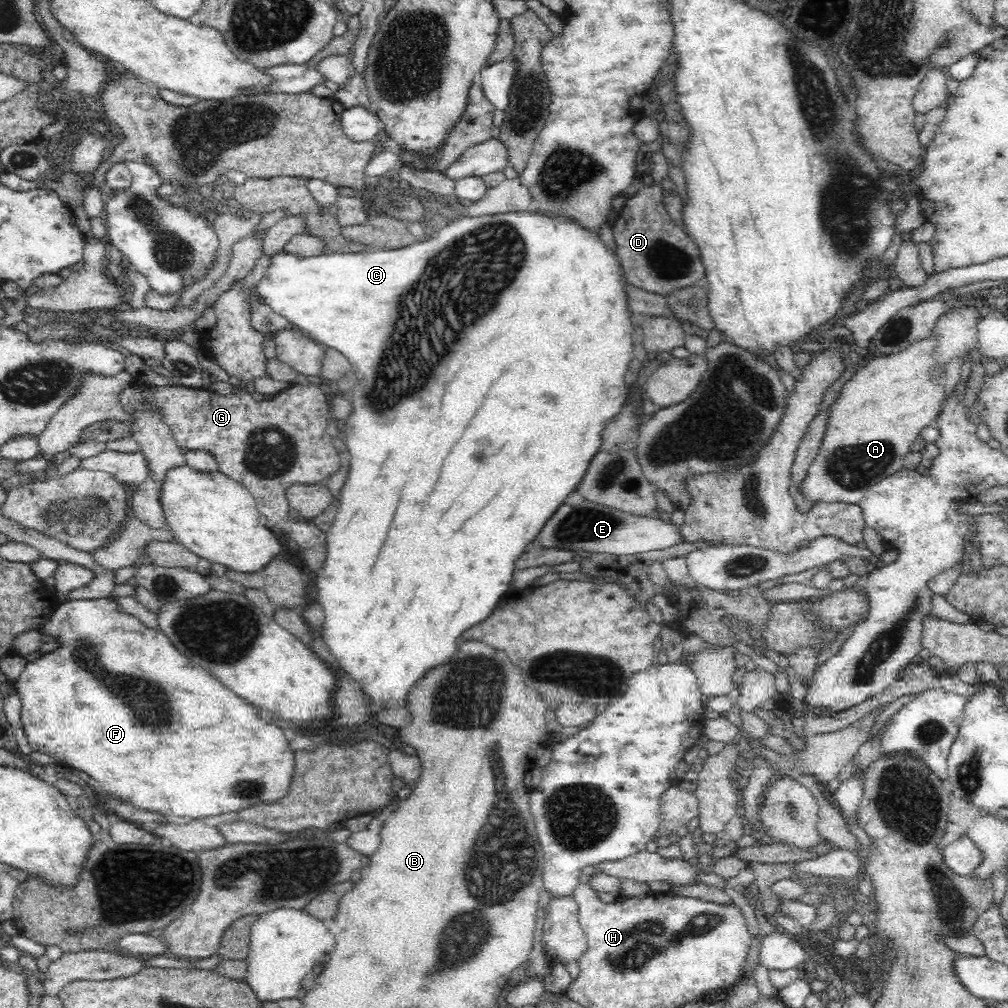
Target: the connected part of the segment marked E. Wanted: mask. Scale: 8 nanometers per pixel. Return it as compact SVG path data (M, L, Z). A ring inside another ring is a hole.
M588 500L579 506L570 506L570 503L565 502L544 524L537 539L544 547L572 549L582 554L607 552L617 556L636 555L641 552L664 550L685 542L682 533L684 520L685 513L678 508L670 514L670 520L662 520L658 513L637 516L625 510L601 506Z

